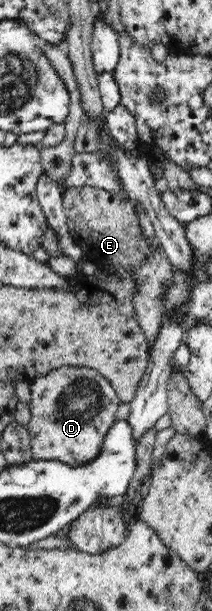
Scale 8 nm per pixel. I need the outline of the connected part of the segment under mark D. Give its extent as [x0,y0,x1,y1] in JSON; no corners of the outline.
[25,366,121,467]

